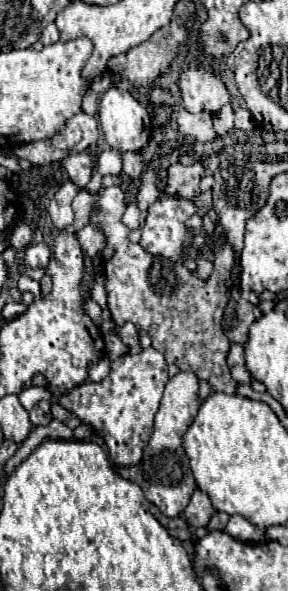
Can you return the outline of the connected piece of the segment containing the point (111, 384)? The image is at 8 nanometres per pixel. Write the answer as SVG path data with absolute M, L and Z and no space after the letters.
M147 347L147 349L141 349L137 355L129 355L127 353L127 355L119 357L119 359L115 359L111 363L109 375L103 381L99 381L99 383L85 381L83 385L77 385L69 393L65 393L59 403L61 403L61 407L65 407L73 415L77 415L83 423L93 427L93 431L105 441L113 465L117 465L119 469L133 467L133 465L137 465L141 461L143 447L147 445L147 441L151 437L153 417L155 417L155 413L159 409L159 401L161 401L161 395L163 395L167 379L169 379L169 375L167 375L167 363L165 363L163 355L157 349Z

